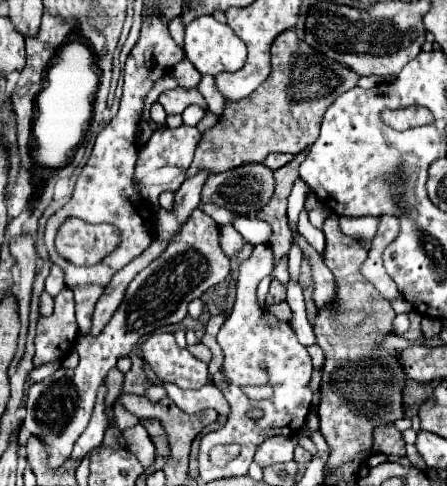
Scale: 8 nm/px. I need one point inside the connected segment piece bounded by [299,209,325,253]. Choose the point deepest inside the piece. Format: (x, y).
(314, 237)

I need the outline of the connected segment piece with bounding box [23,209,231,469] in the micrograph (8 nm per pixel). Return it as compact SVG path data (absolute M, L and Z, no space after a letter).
M195 209L193 215L181 225L179 233L171 237L167 249L159 255L159 259L151 261L129 283L123 303L115 311L111 323L107 323L107 327L101 331L101 335L77 337L75 347L81 357L79 365L75 369L61 367L51 377L29 387L23 427L43 441L49 453L47 467L59 469L69 459L75 441L91 419L99 383L103 383L109 369L115 367L121 357L127 357L143 335L149 335L151 331L165 325L181 323L187 315L187 305L193 299L201 297L207 289L225 281L229 275L229 257L219 245L219 225L201 209Z

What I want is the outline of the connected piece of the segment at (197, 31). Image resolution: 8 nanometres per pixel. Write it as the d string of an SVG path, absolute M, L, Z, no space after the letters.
M203 15L185 27L185 57L201 75L217 77L219 73L225 73L225 71L231 71L231 73L239 71L245 65L247 47L229 25L223 25L213 17Z

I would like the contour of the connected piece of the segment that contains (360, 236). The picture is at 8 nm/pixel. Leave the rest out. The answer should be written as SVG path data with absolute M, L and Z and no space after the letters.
M339 217L339 227L345 235L358 242L373 239L379 227L379 217Z

